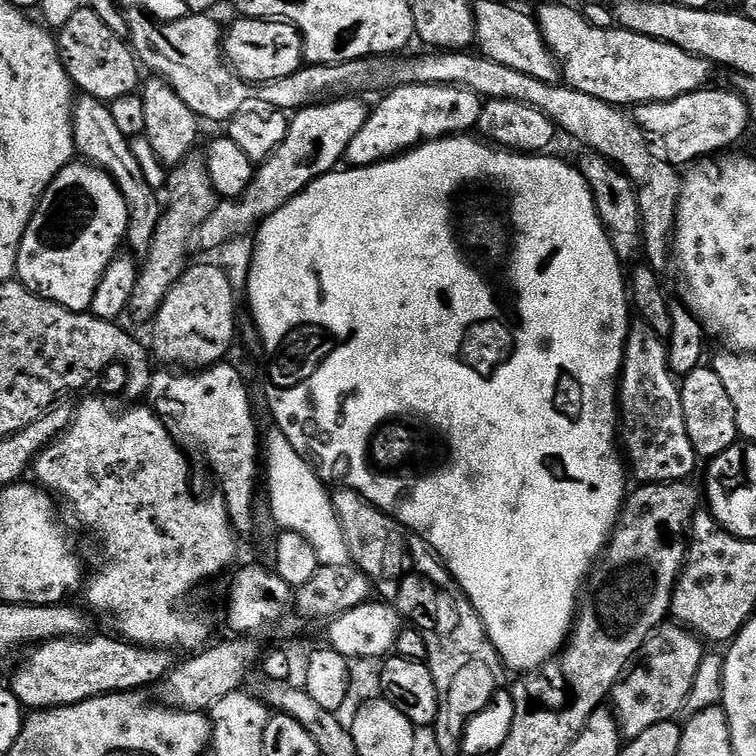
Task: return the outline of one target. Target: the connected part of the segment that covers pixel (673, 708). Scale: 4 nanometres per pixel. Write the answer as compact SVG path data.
M675 622L657 628L636 651L612 688L610 708L621 737L631 738L642 734L642 730L650 730L650 726L658 726L658 722L676 720L678 714L685 711L687 696L705 653L706 648L700 637L687 628Z

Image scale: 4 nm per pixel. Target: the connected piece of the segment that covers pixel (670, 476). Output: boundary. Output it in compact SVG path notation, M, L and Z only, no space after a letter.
M639 318L631 321L624 343L624 365L618 381L618 440L631 475L633 472L641 485L687 481L698 463L686 430L686 414L682 414L678 380L668 369L665 341Z

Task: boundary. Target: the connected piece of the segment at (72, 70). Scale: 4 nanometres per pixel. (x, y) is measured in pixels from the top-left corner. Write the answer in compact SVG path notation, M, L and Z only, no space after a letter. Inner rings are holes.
M80 8L78 14L74 14L70 22L59 29L58 47L60 61L64 63L68 77L83 95L111 102L133 95L139 89L136 87L140 84L142 68L135 52L126 43L125 37L114 34L114 30L110 30L110 26L106 26L92 8Z

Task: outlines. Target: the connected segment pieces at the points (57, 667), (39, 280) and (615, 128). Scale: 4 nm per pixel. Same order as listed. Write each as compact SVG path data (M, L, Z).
M92 636L89 640L45 640L43 644L35 645L12 676L12 693L25 709L57 708L86 702L95 696L144 690L147 684L159 685L172 671L174 659L171 651L141 648L139 644L108 636Z
M73 162L52 180L51 186L40 199L36 213L30 218L16 255L16 276L21 284L36 295L61 304L71 312L89 311L94 290L98 290L98 282L102 282L106 266L110 266L110 262L121 251L127 234L128 207L116 183L102 169L92 164Z
M472 50L462 52L441 52L433 54L424 54L420 58L410 60L400 60L404 58L369 58L366 60L351 60L345 64L313 64L311 66L302 66L290 78L276 80L273 84L259 85L260 92L259 103L270 108L280 108L283 112L291 113L293 110L299 110L315 105L317 102L327 101L329 98L339 94L364 94L360 92L380 92L387 93L393 88L402 86L454 86L455 88L465 88L474 94L478 94L485 101L489 100L513 100L522 102L526 106L534 106L534 110L542 110L554 123L561 133L573 136L580 144L585 144L588 150L595 155L605 156L612 161L620 171L628 175L628 181L636 187L636 197L640 207L640 227L644 233L643 251L648 252L647 259L653 265L660 266L664 256L669 255L670 241L672 230L676 226L676 203L680 197L680 185L682 176L677 165L667 164L662 157L657 156L655 151L649 146L644 134L640 131L639 125L627 111L621 110L615 104L607 104L590 94L582 94L578 90L569 88L563 83L557 82L547 84L538 78L530 78L528 74L522 74L518 70L510 70L510 66L501 66L490 58L482 54L477 54Z

